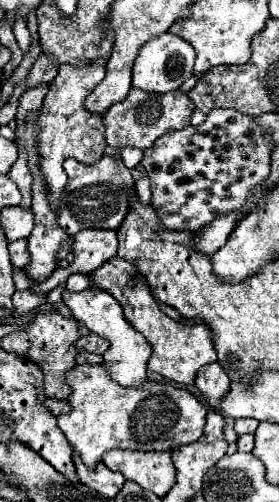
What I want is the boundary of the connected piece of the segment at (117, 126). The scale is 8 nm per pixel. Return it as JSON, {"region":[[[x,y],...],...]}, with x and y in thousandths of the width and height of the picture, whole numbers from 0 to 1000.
{"region":[[[470,175],[455,195],[405,207],[376,231],[376,271],[384,271],[384,287],[398,295],[448,295],[448,291],[477,291],[498,299],[520,299],[534,291],[548,291],[548,283],[584,271],[606,259],[642,259],[677,251],[685,239],[685,223],[692,223],[692,207],[677,199],[677,191],[649,179],[627,183],[599,183],[584,191],[548,187],[548,183],[513,183],[491,175]]]}

